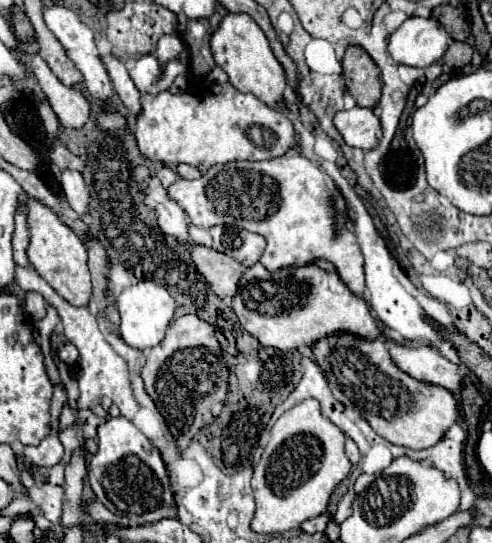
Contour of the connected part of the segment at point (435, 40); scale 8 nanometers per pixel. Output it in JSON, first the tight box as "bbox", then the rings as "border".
{"bbox":[389,17,449,67],"border":[[[409,17],[389,37],[391,57],[409,67],[429,67],[445,55],[447,47],[449,35],[437,19]]]}

